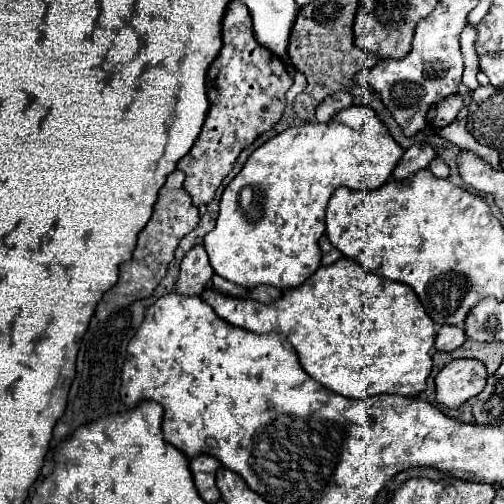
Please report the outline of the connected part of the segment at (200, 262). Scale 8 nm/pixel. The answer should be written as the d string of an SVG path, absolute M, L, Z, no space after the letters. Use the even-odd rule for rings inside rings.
M195 245L181 261L181 273L177 279L177 293L183 295L199 295L205 283L213 277L213 267L207 259L207 251L203 245Z

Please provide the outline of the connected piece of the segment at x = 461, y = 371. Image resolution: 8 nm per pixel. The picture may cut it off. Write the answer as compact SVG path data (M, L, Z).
M453 359L437 373L435 385L439 403L455 409L485 389L487 369L469 369L469 367L485 367L485 365L477 359Z

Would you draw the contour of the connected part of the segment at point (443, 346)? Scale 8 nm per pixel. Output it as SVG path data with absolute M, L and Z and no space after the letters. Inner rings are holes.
M441 325L441 329L437 331L435 337L435 347L439 351L453 351L457 347L461 347L465 343L467 335L461 327L453 327L453 325Z

